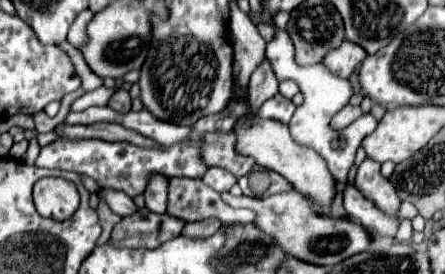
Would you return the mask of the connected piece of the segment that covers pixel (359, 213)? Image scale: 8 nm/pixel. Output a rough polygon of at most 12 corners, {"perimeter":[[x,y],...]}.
{"perimeter":[[354,185],[344,191],[344,207],[364,227],[394,237],[400,221],[414,219],[416,207],[400,203],[386,215]]}

